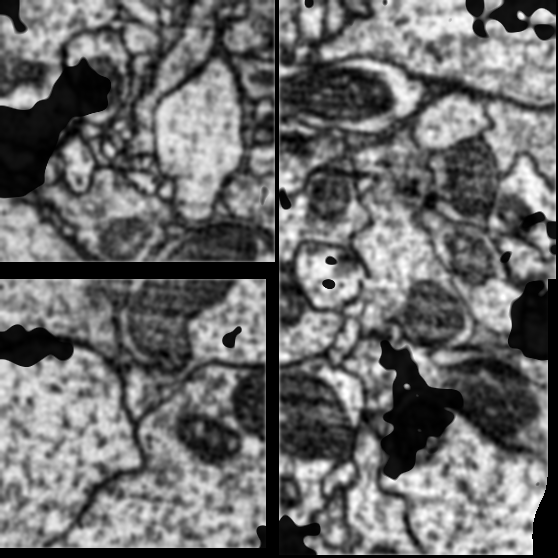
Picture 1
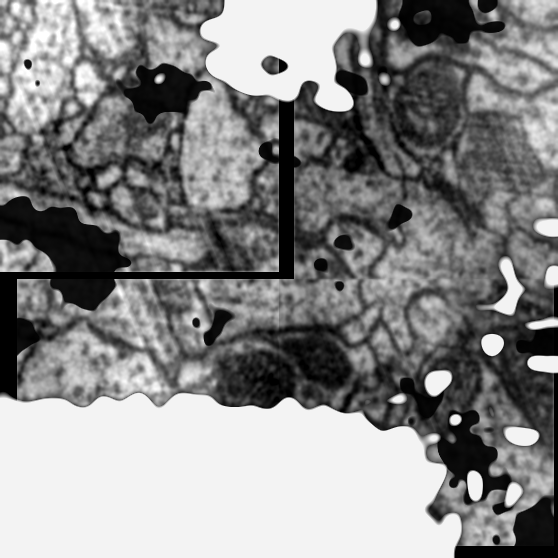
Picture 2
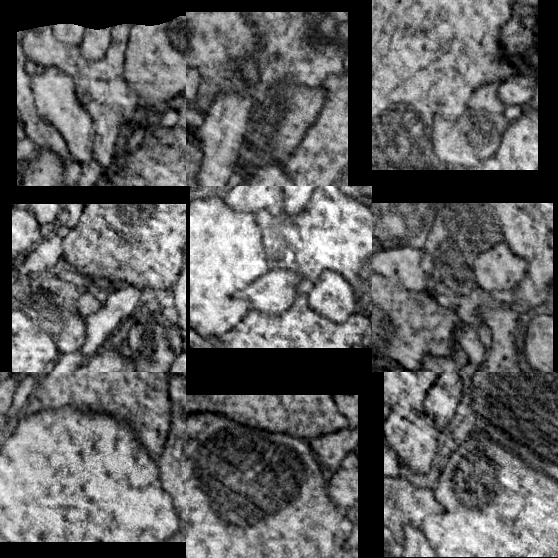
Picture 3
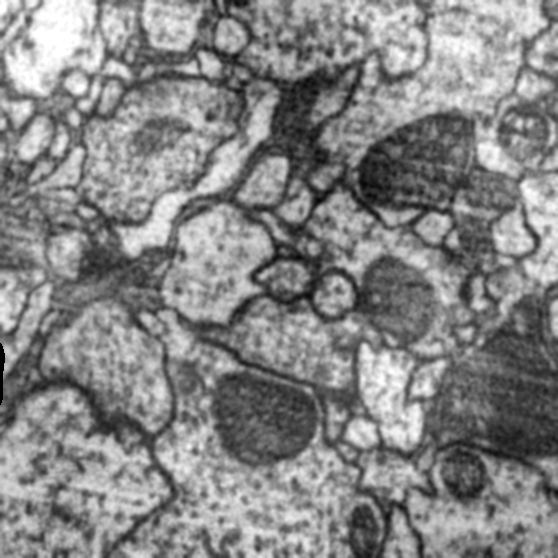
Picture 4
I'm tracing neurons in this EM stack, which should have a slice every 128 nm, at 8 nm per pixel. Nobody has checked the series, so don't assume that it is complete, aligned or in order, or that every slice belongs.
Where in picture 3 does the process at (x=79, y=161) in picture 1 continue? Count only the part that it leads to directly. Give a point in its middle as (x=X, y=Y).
(x=55, y=97)

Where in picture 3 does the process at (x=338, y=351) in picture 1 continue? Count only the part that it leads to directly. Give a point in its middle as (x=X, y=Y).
(x=331, y=450)

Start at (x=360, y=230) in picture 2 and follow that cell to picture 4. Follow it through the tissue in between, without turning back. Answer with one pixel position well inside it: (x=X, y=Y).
(x=334, y=294)

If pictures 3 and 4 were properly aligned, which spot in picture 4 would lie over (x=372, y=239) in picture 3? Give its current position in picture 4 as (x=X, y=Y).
(x=396, y=195)

